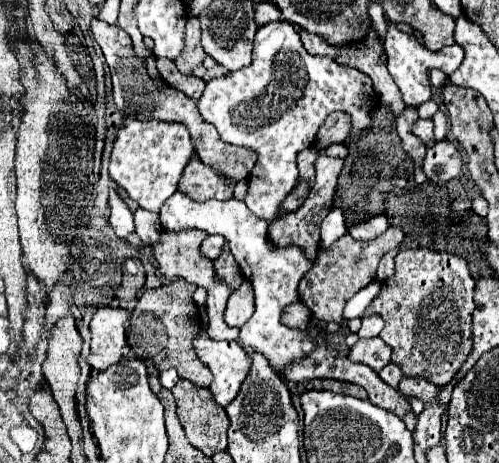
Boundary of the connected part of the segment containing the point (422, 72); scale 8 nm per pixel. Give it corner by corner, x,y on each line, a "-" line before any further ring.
395,25
389,27
384,48
387,64
392,64
392,78
401,89
406,106
419,107
429,101
433,87
429,83
429,57
431,51
425,49
415,35
407,35

